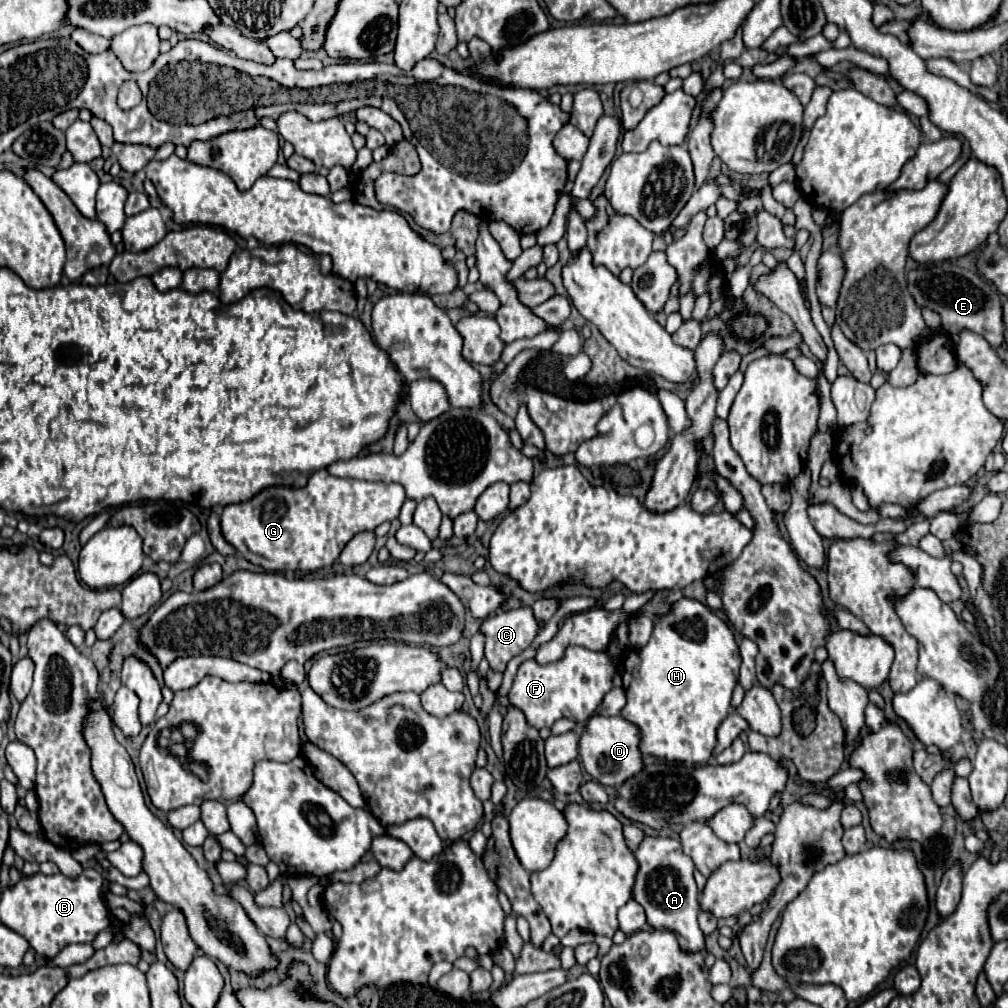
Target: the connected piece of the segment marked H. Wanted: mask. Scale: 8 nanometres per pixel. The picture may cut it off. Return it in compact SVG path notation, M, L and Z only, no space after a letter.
M682 598L674 604L668 616L658 618L650 642L644 648L628 650L620 664L620 674L624 666L624 690L628 704L622 710L622 718L636 724L642 730L640 750L642 754L652 754L676 762L704 764L716 746L716 728L730 712L732 692L738 682L740 650L728 624L718 618L708 606Z

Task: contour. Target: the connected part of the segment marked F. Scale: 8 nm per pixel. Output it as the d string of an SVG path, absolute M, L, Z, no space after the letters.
M582 646L568 648L568 656L552 664L540 666L534 660L526 660L520 664L514 676L514 686L508 694L508 702L512 708L520 708L520 712L524 712L528 726L538 730L550 728L560 718L570 718L576 724L586 722L596 712L602 698L610 692L618 660L620 656L592 652Z

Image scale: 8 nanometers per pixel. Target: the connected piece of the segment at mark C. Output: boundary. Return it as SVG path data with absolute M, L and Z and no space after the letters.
M520 606L486 618L480 630L486 634L484 656L490 668L494 672L504 672L506 664L532 644L542 626L536 616L532 616L530 606Z

